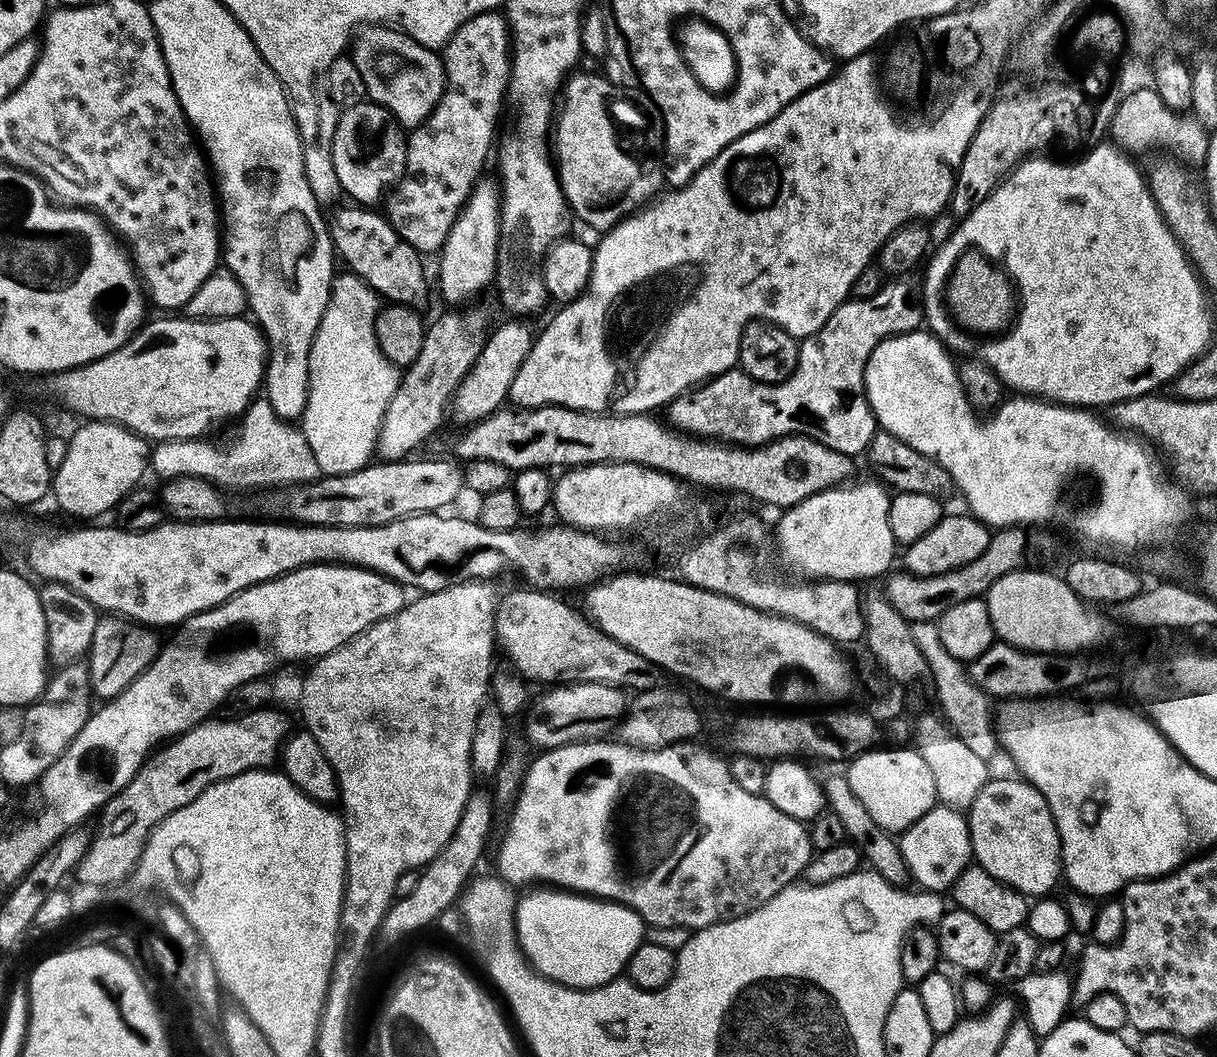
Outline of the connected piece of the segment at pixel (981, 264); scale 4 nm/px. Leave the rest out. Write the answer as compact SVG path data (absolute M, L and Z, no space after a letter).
M969 250L961 256L952 272L946 288L946 307L951 319L961 329L1000 334L1013 323L1018 311L1018 297L1011 278L999 264L978 251Z

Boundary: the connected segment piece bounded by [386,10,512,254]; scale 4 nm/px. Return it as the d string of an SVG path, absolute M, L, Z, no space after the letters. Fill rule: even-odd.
M496 10L470 17L443 45L447 80L444 93L426 126L416 128L407 137L406 174L386 197L388 221L421 254L439 253L468 195L481 179L480 171L497 139L500 107L506 104L508 75L512 73L511 54L508 21Z

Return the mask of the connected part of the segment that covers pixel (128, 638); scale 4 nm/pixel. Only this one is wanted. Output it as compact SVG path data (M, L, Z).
M105 615L97 619L92 646L86 653L86 663L89 670L89 682L91 691L101 701L107 702L114 696L123 694L130 682L138 678L152 665L152 660L158 651L155 631L141 626L127 618Z

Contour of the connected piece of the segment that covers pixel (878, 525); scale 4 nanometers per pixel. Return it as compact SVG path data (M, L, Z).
M872 480L823 489L781 515L784 517L777 522L776 532L774 528L774 548L776 544L781 562L793 572L793 577L808 582L861 582L883 577L889 571L892 559L898 556L898 545L890 530L892 496L883 483Z

